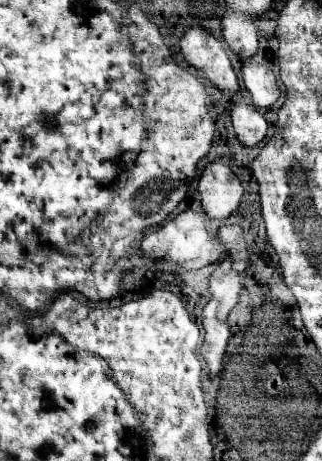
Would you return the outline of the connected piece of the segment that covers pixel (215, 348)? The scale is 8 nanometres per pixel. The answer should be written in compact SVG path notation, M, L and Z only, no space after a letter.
M212 299L202 313L202 325L206 331L204 343L202 343L202 357L208 365L208 377L216 377L222 371L222 361L230 339L228 325L216 319L216 307L218 307L218 301Z

